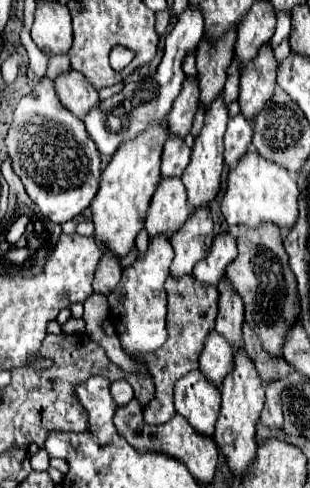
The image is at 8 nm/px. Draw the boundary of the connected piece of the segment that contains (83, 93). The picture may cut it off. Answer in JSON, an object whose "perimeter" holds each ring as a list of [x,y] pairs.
{"perimeter":[[[74,69],[66,73],[66,77],[58,77],[58,81],[54,81],[54,87],[60,103],[78,119],[84,119],[98,105],[98,93],[90,89],[82,73]]]}

